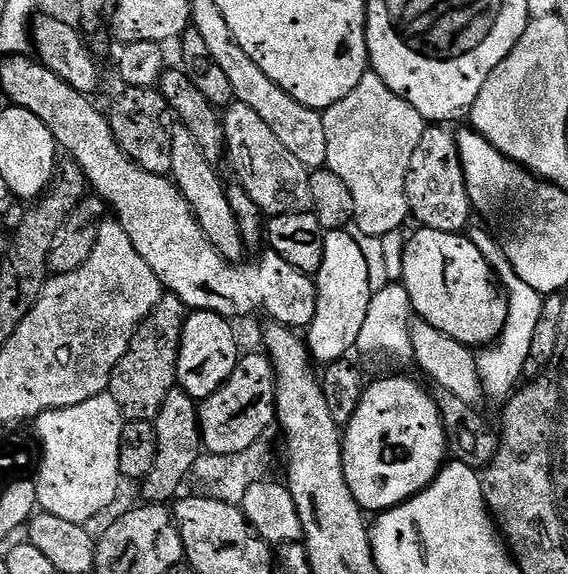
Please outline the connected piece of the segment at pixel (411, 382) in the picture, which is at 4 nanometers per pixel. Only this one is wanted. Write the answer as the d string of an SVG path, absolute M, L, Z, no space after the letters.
M378 379L375 383L371 382L366 388L366 392L362 394L360 405L356 405L356 413L352 413L352 421L347 423L344 428L344 438L342 440L342 456L344 457L344 477L348 477L348 489L352 489L352 497L356 497L356 501L367 512L381 513L396 507L400 503L405 503L413 495L419 495L425 487L438 476L444 464L447 462L448 456L448 440L446 438L446 426L442 420L442 415L438 412L438 405L433 394L429 395L420 384L414 379Z

